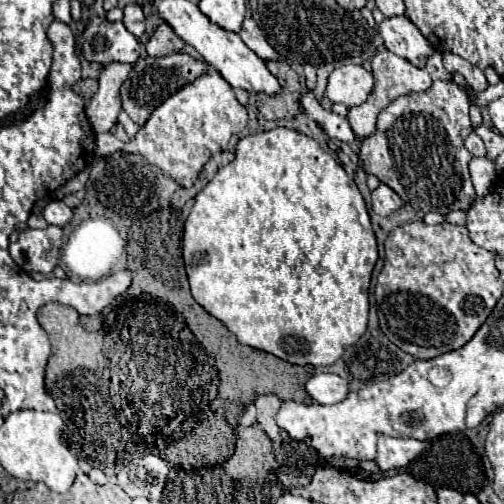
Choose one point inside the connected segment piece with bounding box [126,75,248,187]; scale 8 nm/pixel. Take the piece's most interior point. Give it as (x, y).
(198, 120)

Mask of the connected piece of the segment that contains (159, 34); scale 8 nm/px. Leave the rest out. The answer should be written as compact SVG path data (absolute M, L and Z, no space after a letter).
M166 23L158 25L158 29L154 31L154 35L150 37L150 41L146 45L146 51L150 57L166 57L166 55L172 55L182 49L184 49L184 41Z

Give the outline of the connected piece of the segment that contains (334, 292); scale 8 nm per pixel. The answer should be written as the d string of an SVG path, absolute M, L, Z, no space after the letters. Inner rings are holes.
M276 127L270 131L254 133L236 145L236 159L222 167L214 179L196 195L196 203L184 223L184 237L182 237L182 257L190 281L192 297L198 305L202 305L212 317L222 321L238 339L238 343L272 353L288 363L294 365L332 365L342 357L342 353L354 345L368 327L368 287L370 287L370 275L378 261L378 245L376 237L370 225L366 203L354 183L354 179L342 169L336 159L326 153L318 141L312 137L298 133L294 129Z

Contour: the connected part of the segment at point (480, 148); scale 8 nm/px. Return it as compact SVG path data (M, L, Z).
M472 131L466 141L464 141L466 149L474 155L474 157L486 157L486 147L484 147L484 141L478 137L475 131Z

